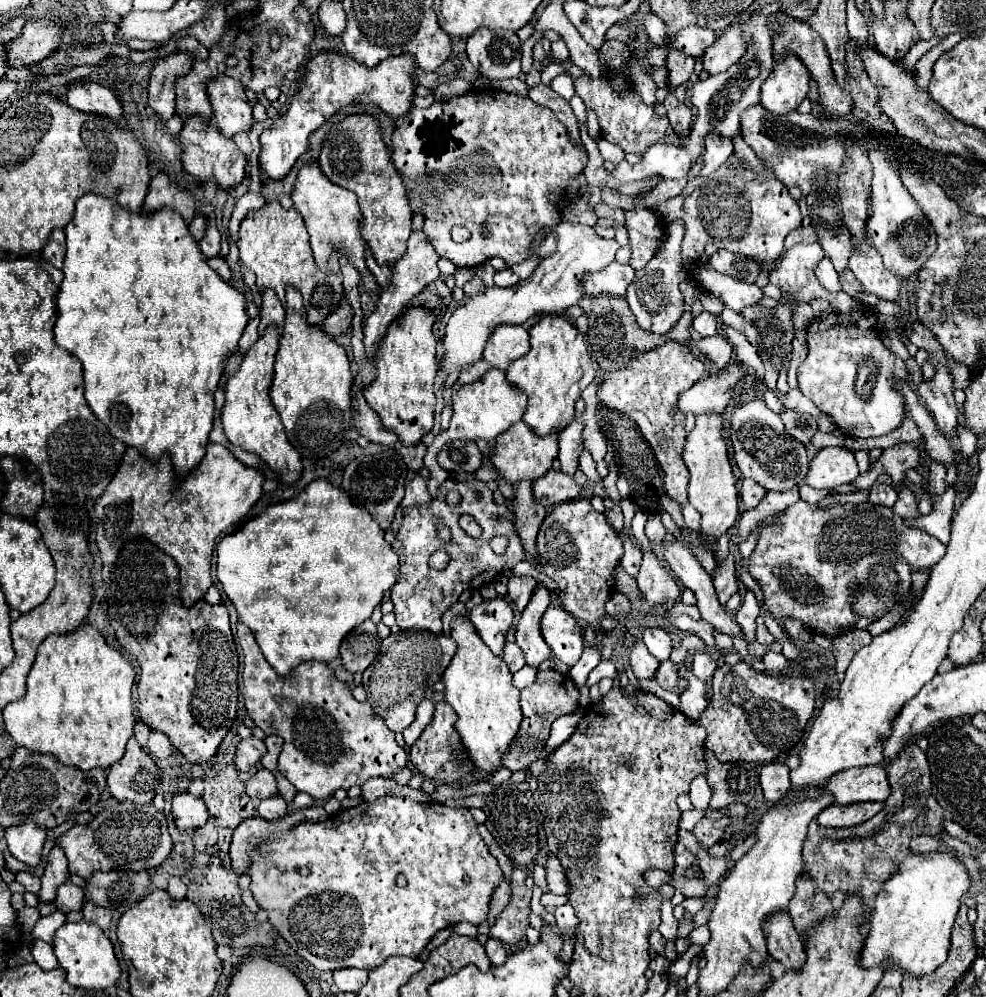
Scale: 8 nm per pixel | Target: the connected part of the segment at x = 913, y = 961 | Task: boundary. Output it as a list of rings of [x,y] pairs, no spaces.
[[[952,851],[906,857],[876,895],[860,965],[868,969],[886,961],[888,969],[896,967],[904,975],[914,977],[938,969],[948,959],[950,933],[970,881],[968,869]]]

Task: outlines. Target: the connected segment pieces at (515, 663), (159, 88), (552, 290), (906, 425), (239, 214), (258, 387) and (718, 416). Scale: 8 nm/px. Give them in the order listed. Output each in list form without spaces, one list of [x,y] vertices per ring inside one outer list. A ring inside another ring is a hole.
[[[506,643],[506,645],[504,645],[502,659],[504,659],[506,665],[512,669],[512,673],[520,671],[520,669],[526,665],[526,661],[524,661],[524,653],[522,653],[522,649],[520,649],[516,643]]]
[[[174,51],[168,57],[158,59],[158,63],[152,69],[150,87],[148,87],[148,105],[164,121],[168,121],[174,115],[176,79],[186,75],[190,71],[192,63],[194,63],[194,59],[188,51]]]
[[[558,223],[554,227],[554,233],[558,237],[556,243],[558,249],[550,257],[540,261],[532,277],[506,289],[488,287],[486,293],[462,301],[456,307],[456,311],[452,311],[446,325],[446,337],[442,339],[442,347],[444,347],[442,369],[440,369],[442,377],[450,375],[452,371],[462,371],[464,367],[482,359],[482,351],[490,337],[492,327],[500,323],[522,325],[528,317],[536,313],[544,313],[544,315],[564,313],[570,305],[576,305],[584,295],[584,287],[582,287],[584,277],[602,271],[610,261],[614,261],[614,255],[620,249],[616,239],[604,239],[596,235],[596,231],[588,225]]]
[[[904,417],[902,425],[900,425],[896,431],[892,431],[892,433],[888,433],[888,435],[884,435],[884,437],[868,439],[868,447],[870,447],[870,449],[872,449],[872,447],[882,447],[882,449],[886,449],[886,447],[890,447],[890,445],[894,445],[894,443],[898,443],[898,441],[922,441],[922,433],[918,431],[918,427],[914,425],[914,421],[912,421],[910,417]]]
[[[253,192],[243,195],[236,203],[229,222],[230,233],[235,233],[239,230],[241,221],[251,210],[259,209],[265,204],[265,200],[261,194]]]
[[[274,323],[268,325],[264,335],[244,353],[238,371],[234,371],[228,377],[224,385],[226,401],[222,409],[222,425],[224,425],[224,435],[230,439],[230,443],[250,453],[256,453],[260,459],[264,459],[264,463],[268,463],[270,469],[276,469],[286,483],[294,483],[302,475],[302,459],[298,451],[290,445],[280,415],[270,401],[270,385],[274,375],[274,357],[278,349],[278,339],[280,333],[276,325]]]
[[[706,413],[696,417],[696,427],[686,435],[686,445],[682,459],[690,471],[690,487],[688,501],[700,511],[700,531],[704,535],[720,537],[726,533],[738,519],[738,491],[732,475],[732,467],[728,461],[728,451],[724,443],[724,417],[722,413]]]

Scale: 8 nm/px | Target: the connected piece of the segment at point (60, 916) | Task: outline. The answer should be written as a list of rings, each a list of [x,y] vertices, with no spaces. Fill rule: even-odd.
[[[54,911],[54,913],[50,913],[48,917],[40,917],[40,919],[38,919],[38,923],[36,923],[34,929],[32,929],[32,935],[34,935],[36,939],[42,939],[42,941],[46,941],[46,943],[52,943],[56,929],[58,929],[60,925],[64,925],[64,923],[66,923],[66,915],[64,915],[62,911]]]

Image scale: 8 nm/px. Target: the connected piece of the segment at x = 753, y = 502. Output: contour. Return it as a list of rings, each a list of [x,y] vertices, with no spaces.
[[[744,479],[742,481],[740,501],[742,501],[744,509],[754,509],[764,495],[766,495],[766,489],[762,489],[756,481],[750,481],[750,479]]]

